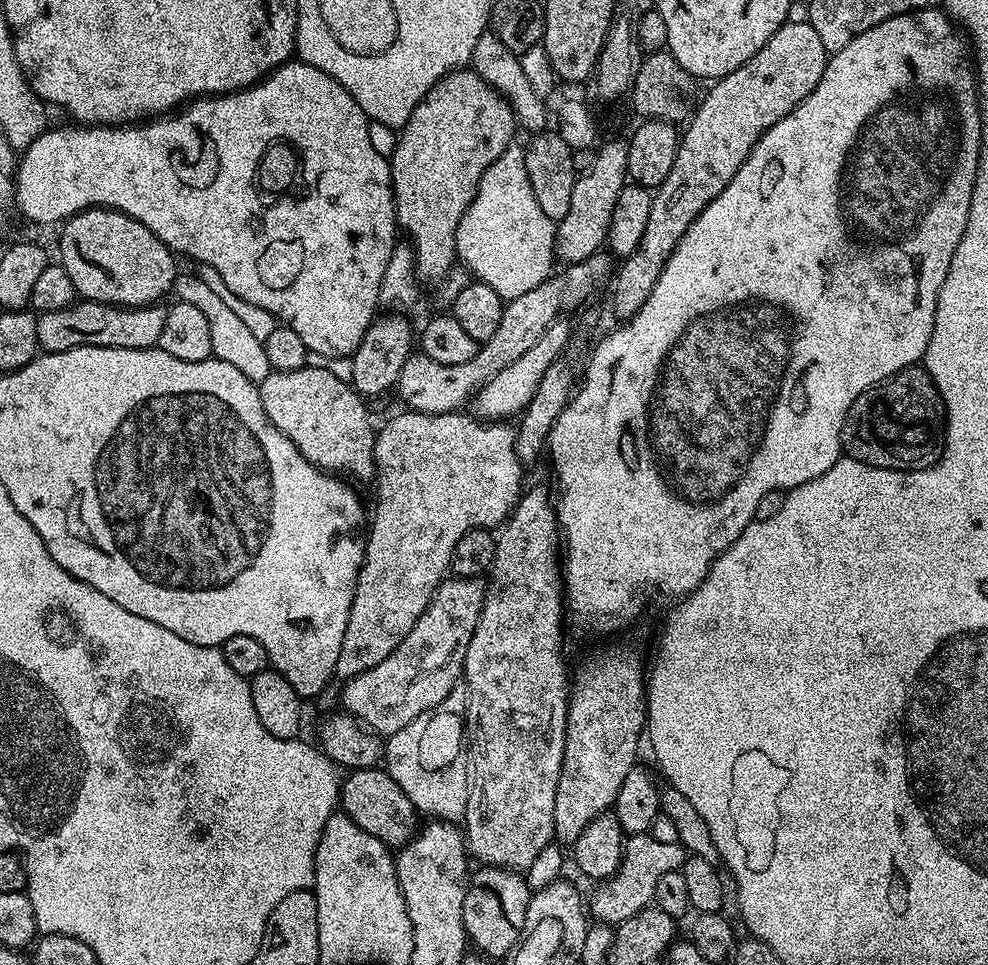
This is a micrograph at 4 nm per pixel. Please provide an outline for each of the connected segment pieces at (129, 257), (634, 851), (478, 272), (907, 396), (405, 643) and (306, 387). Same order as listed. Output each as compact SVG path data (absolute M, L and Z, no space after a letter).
M108 207L86 208L63 221L60 230L58 263L74 281L77 297L99 304L116 304L120 308L145 308L147 304L160 304L163 296L173 291L178 275L177 257L140 220Z
M648 832L629 835L624 842L620 869L616 871L615 876L603 881L597 887L600 889L592 896L591 915L593 917L596 915L595 919L599 923L615 926L621 924L626 918L638 914L653 903L654 886L658 886L658 881L666 874L681 871L685 859L686 853L681 843L658 842L658 838L654 838Z
M513 142L486 170L486 174L482 174L476 187L476 197L458 222L456 254L459 263L464 263L479 283L490 286L494 294L505 298L521 296L534 290L534 286L542 286L542 282L553 275L552 260L557 259L556 226L557 221L546 218L546 214L542 214L542 206L538 206L538 198L534 198L534 190L526 174L524 148Z
M922 366L904 368L898 374L874 385L870 390L858 394L842 426L840 442L843 451L858 462L866 462L875 468L893 468L903 472L922 472L931 469L932 465L940 459L946 444L945 429L941 421L940 424L936 421L936 411L941 411L941 408L940 392L932 380L932 375Z
M446 578L436 587L431 602L426 606L422 618L414 622L414 630L398 642L398 646L378 666L366 670L362 674L351 677L344 688L344 708L347 715L356 717L365 728L372 729L381 737L393 736L402 730L418 714L436 708L444 703L446 694L461 683L464 674L466 646L470 646L470 638L474 638L474 626L478 626L478 618L484 605L485 585L476 578Z
M307 366L289 372L272 370L265 380L258 384L262 398L262 410L266 410L266 418L294 442L294 446L307 460L324 470L340 470L345 468L353 472L360 480L371 481L376 474L376 445L377 429L372 428L372 420L368 417L365 397L355 391L351 384L342 382L328 369L309 368Z

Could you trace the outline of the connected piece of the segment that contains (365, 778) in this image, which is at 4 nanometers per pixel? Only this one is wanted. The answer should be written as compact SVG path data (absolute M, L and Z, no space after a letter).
M380 766L357 768L345 776L348 777L345 780L343 777L338 788L338 804L343 815L349 816L355 824L362 826L362 830L374 834L374 838L378 838L389 848L403 848L417 831L418 809L412 805L402 786L398 786L398 782L394 782L394 778L390 778L387 770Z

